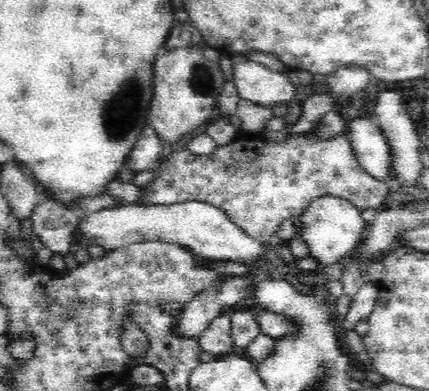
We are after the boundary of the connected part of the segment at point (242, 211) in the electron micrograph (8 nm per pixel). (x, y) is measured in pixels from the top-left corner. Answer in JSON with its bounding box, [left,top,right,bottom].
[134,131,390,244]

